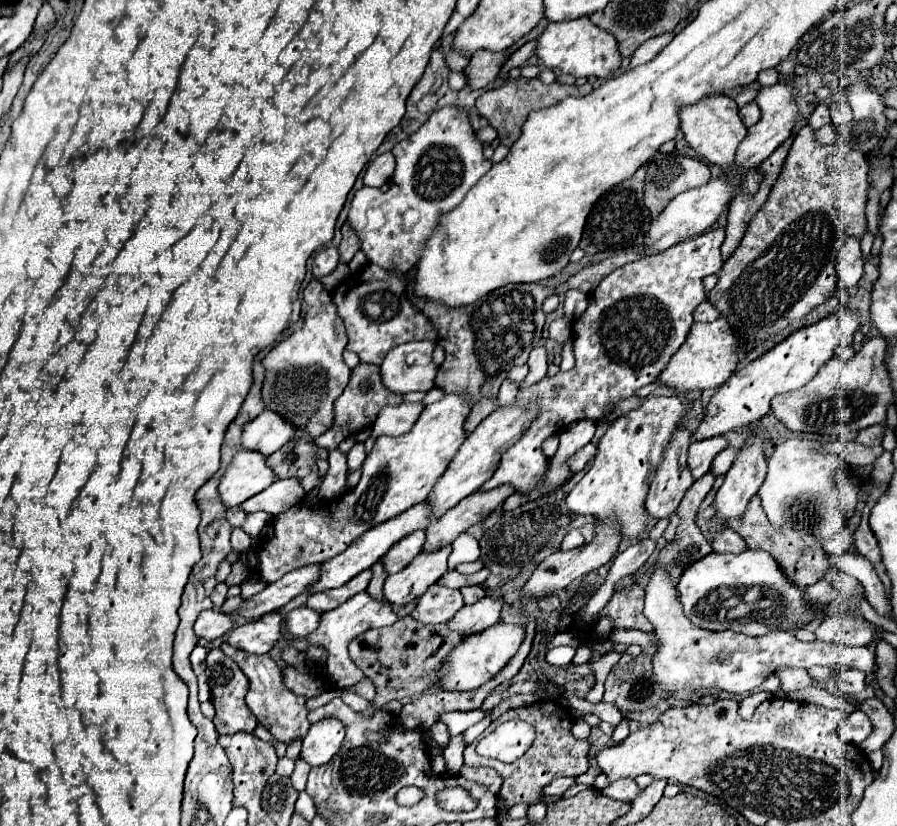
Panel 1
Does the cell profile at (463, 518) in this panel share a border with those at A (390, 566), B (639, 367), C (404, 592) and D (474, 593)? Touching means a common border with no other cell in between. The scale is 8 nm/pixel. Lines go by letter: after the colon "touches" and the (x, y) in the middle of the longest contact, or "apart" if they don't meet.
A: touches (424, 539)
B: touches (499, 485)
C: touches (436, 549)
D: apart

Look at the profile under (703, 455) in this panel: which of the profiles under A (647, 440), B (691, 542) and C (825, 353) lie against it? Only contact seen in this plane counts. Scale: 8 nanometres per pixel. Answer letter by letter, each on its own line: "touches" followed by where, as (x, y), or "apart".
A: apart
B: touches (702, 475)
C: touches (707, 438)

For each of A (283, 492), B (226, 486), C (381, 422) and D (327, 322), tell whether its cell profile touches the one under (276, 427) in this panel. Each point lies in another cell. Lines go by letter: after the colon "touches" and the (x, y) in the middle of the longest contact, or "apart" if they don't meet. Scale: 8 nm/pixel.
A: apart
B: touches (255, 451)
C: apart
D: touches (282, 417)

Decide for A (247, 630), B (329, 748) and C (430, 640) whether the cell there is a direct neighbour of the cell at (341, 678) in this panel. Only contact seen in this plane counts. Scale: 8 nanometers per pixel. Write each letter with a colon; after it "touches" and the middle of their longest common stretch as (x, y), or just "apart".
A: apart
B: apart
C: touches (358, 635)

